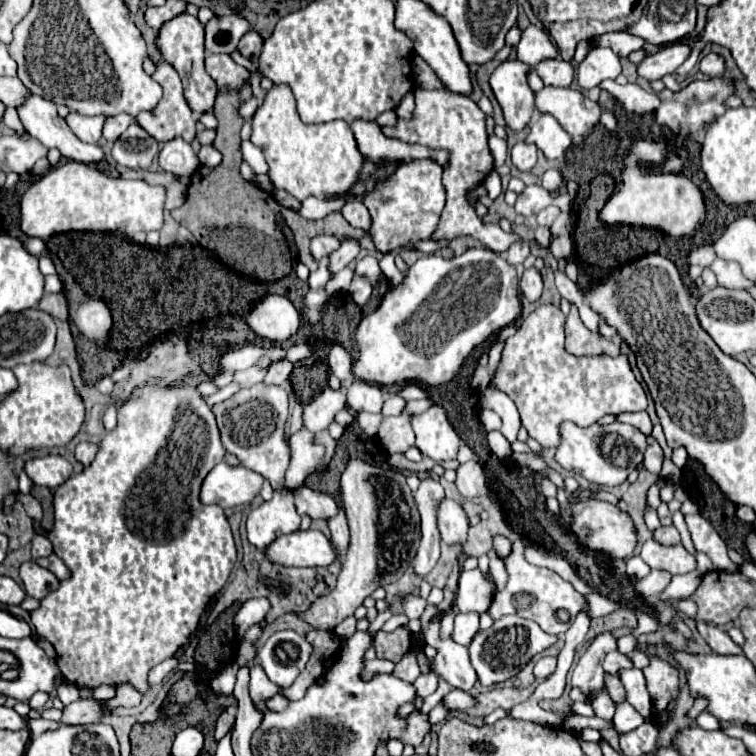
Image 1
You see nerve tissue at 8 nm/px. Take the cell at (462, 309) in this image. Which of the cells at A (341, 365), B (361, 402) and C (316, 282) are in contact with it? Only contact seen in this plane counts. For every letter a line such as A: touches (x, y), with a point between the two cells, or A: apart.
A: touches (352, 369)
B: touches (365, 381)
C: apart

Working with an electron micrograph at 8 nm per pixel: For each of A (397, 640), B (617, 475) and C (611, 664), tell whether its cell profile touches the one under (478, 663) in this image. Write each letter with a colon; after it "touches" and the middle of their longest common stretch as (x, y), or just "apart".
A: apart
B: apart
C: apart

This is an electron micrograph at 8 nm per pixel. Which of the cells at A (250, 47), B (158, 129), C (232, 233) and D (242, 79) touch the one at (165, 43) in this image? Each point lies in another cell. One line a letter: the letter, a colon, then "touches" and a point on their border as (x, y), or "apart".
A: apart
B: touches (182, 86)
C: touches (214, 101)
D: touches (209, 74)

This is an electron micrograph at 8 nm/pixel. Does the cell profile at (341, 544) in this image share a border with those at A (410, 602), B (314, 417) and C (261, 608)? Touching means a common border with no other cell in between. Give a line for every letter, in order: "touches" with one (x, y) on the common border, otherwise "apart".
A: apart
B: apart
C: apart

